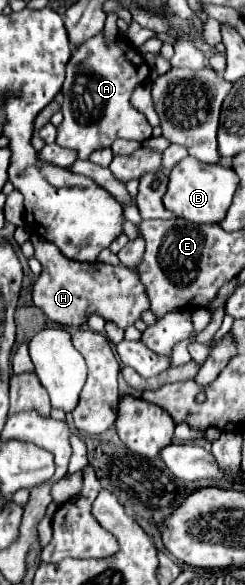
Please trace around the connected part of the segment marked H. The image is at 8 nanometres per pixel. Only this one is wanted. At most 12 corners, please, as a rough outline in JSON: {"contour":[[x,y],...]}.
{"contour":[[33,236],[33,304],[63,328],[127,328],[149,308],[133,270],[69,260]]}

